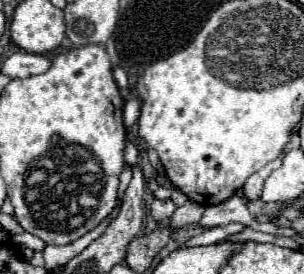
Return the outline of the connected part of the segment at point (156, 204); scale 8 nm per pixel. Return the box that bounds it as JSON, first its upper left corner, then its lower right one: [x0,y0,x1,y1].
[151,199,177,221]

